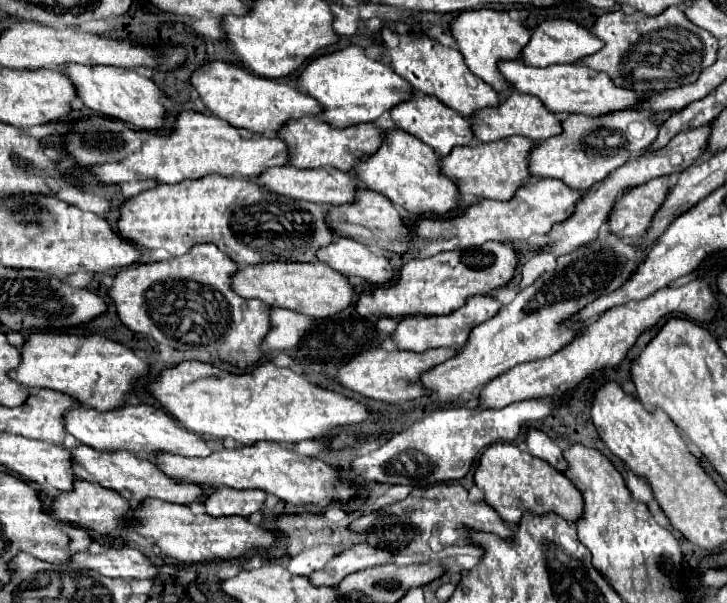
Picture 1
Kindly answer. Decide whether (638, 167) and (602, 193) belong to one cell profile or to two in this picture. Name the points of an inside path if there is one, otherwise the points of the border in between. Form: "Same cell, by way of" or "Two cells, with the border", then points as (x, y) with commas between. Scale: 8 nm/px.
Same cell, by way of (623, 179)

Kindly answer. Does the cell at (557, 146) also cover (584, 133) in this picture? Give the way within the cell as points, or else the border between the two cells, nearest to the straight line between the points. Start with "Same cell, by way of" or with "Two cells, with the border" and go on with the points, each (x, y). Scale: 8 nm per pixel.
Same cell, by way of (570, 140)

